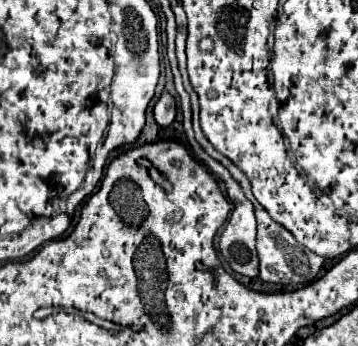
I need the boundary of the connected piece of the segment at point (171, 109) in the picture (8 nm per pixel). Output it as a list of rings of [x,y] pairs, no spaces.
[[[162,93],[154,105],[154,117],[160,127],[168,127],[176,117],[176,101],[170,93]]]

